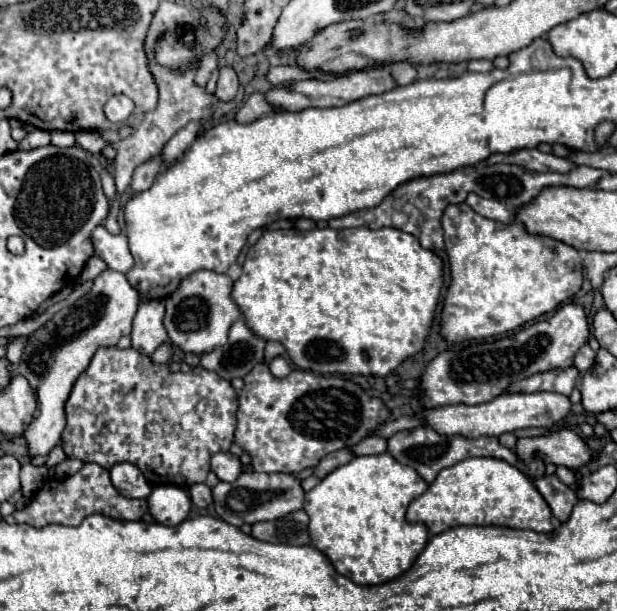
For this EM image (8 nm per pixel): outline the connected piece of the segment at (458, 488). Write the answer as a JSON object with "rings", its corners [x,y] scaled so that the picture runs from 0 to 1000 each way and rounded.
{"rings":[[[760,748],[737,758],[737,764],[724,764],[724,771],[712,771],[695,800],[666,820],[660,853],[686,856],[699,876],[741,859],[812,859],[870,872],[896,869],[893,833],[864,787],[835,761],[802,748]]]}

